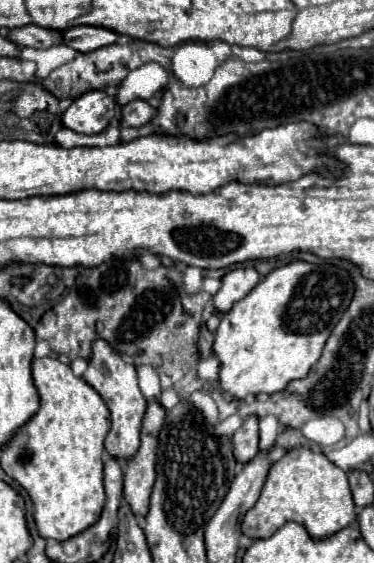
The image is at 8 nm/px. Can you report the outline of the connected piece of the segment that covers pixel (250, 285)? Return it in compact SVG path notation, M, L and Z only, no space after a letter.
M244 267L244 269L232 269L222 277L222 287L220 291L212 297L214 301L214 311L216 313L226 313L232 309L232 305L246 297L260 281L260 275L254 267Z

